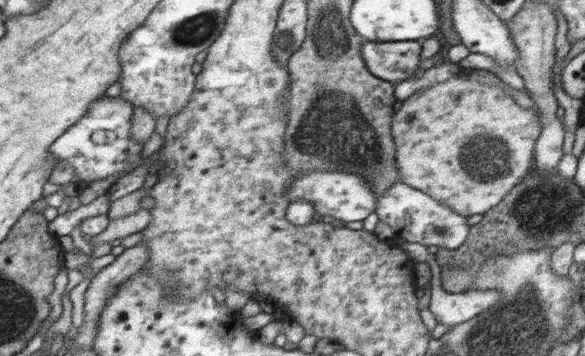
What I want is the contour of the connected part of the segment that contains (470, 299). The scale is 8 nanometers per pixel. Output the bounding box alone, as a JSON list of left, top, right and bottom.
[402,242,499,326]

